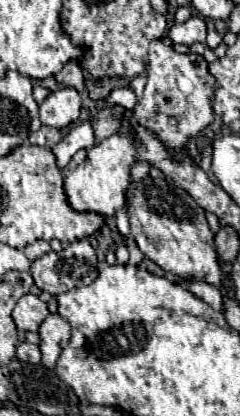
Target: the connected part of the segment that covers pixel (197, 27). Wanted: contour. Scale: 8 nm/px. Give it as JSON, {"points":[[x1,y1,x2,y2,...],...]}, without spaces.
{"points":[[191,16,187,22,183,24,175,24,171,30,169,30,169,38,175,42,175,44,195,44,195,42,201,42,205,44,205,22,203,18,199,16]]}

